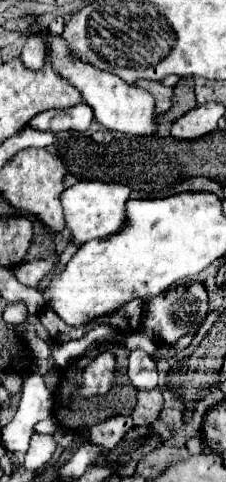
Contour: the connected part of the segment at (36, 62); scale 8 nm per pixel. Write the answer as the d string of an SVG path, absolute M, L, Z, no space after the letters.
M31 34L27 36L27 42L23 46L23 52L21 52L21 60L27 68L33 68L33 70L39 70L43 66L43 52L45 52L45 40L37 34Z

